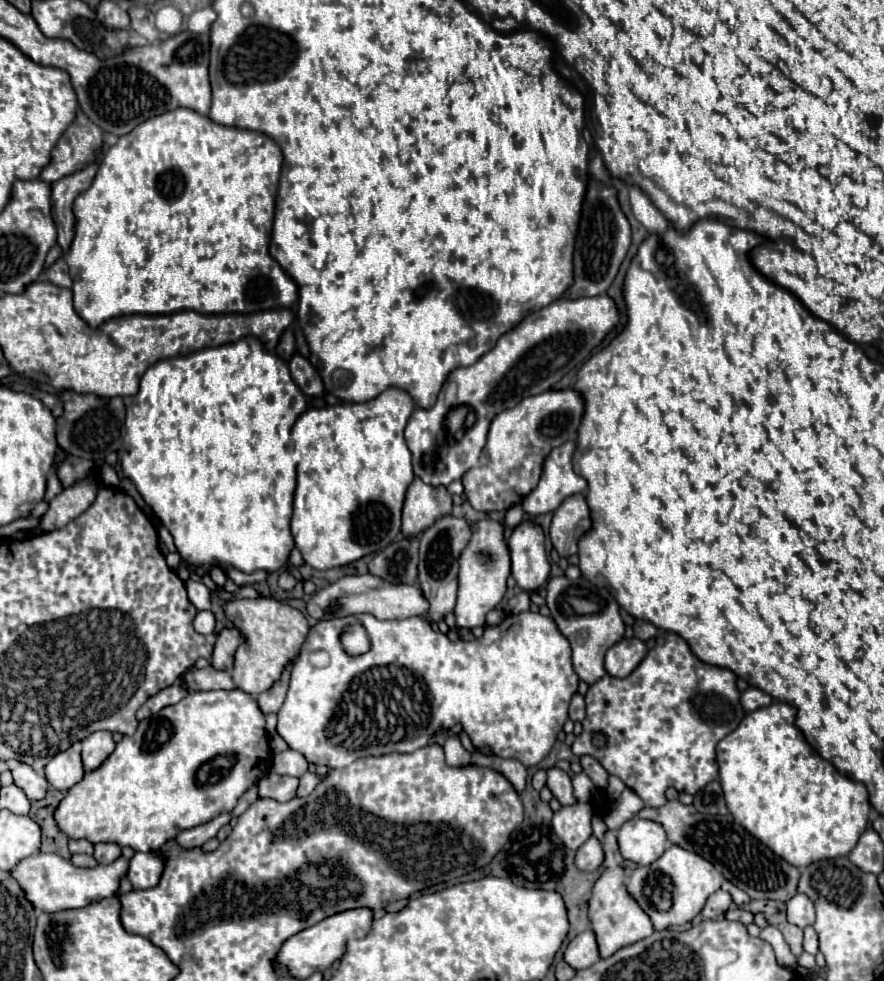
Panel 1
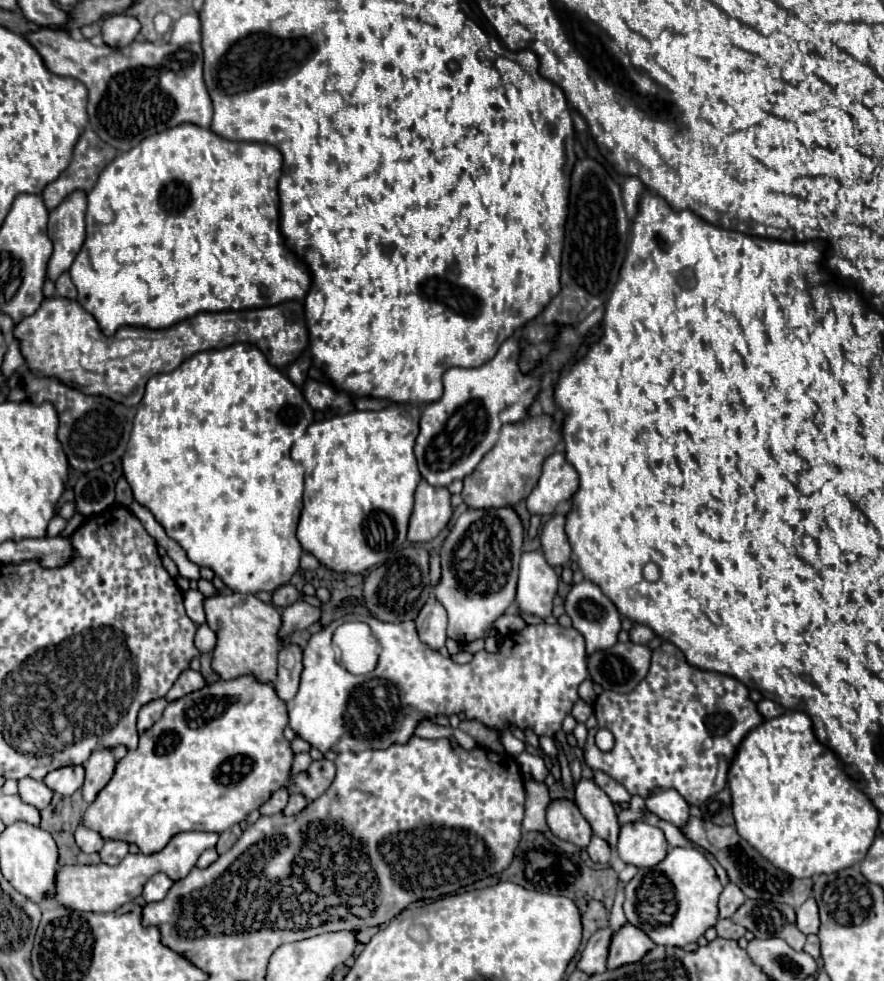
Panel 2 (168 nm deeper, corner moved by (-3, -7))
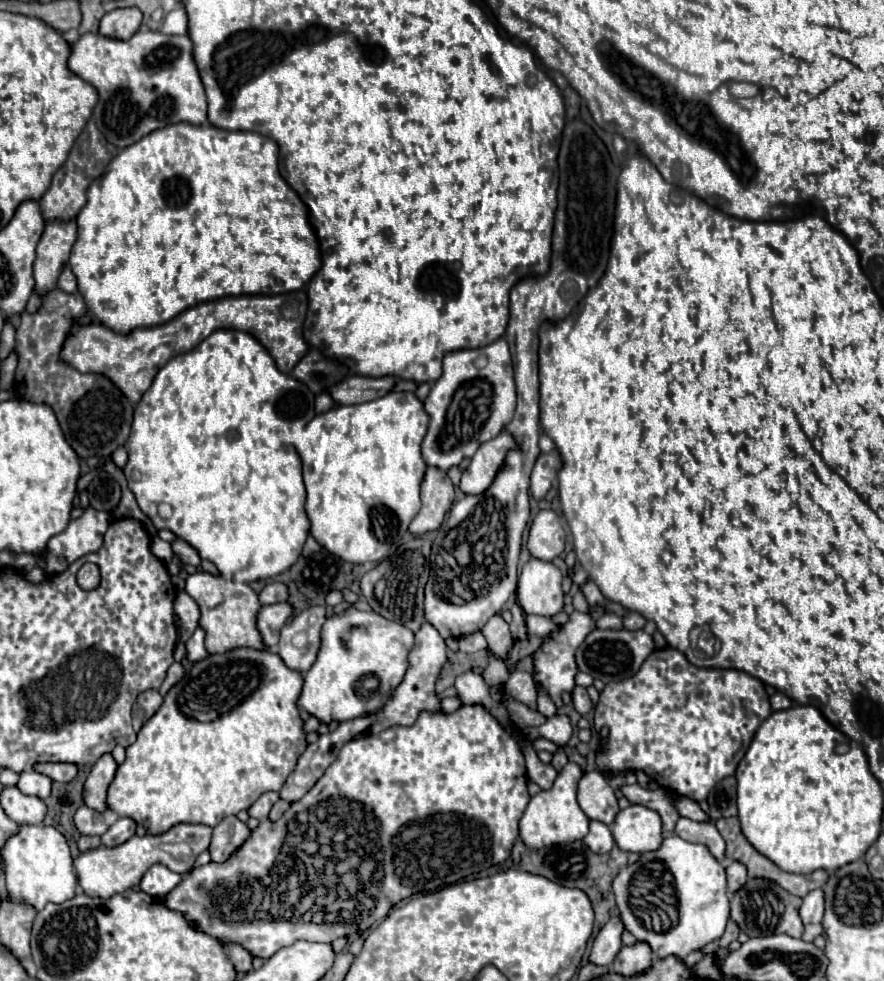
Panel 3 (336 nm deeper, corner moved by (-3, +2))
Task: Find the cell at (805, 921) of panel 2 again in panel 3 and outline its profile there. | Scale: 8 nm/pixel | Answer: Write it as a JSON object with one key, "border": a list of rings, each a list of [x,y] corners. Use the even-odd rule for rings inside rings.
{"border":[[[813,890],[803,898],[801,904],[801,920],[803,924],[821,924],[823,920],[823,908],[825,908],[825,900],[823,900],[823,890]]]}

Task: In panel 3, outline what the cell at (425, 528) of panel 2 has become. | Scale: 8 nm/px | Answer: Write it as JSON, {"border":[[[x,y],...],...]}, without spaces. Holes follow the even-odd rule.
{"border":[[[427,468],[425,480],[421,484],[421,510],[413,518],[409,532],[425,534],[433,532],[441,526],[447,510],[451,508],[455,498],[455,488],[447,476],[447,472],[439,468]]]}

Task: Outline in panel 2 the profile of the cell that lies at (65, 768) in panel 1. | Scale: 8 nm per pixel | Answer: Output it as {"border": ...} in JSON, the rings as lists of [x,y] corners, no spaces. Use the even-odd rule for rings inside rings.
{"border":[[[67,765],[47,773],[43,781],[51,791],[57,791],[61,795],[73,795],[83,785],[83,773],[85,771],[81,765]]]}

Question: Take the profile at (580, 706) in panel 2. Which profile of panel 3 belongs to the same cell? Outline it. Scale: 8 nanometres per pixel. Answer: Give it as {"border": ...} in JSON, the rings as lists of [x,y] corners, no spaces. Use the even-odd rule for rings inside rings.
{"border":[[[577,686],[577,688],[573,690],[573,706],[575,706],[575,710],[577,710],[581,716],[585,716],[585,714],[593,708],[591,698],[589,698],[589,694],[587,694],[585,688]]]}

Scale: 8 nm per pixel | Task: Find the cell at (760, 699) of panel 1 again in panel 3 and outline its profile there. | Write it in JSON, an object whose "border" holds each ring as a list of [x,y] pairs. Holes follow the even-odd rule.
{"border":[[[777,692],[771,696],[771,708],[773,710],[783,710],[783,708],[791,708],[793,706],[793,700],[787,698],[783,692]]]}

